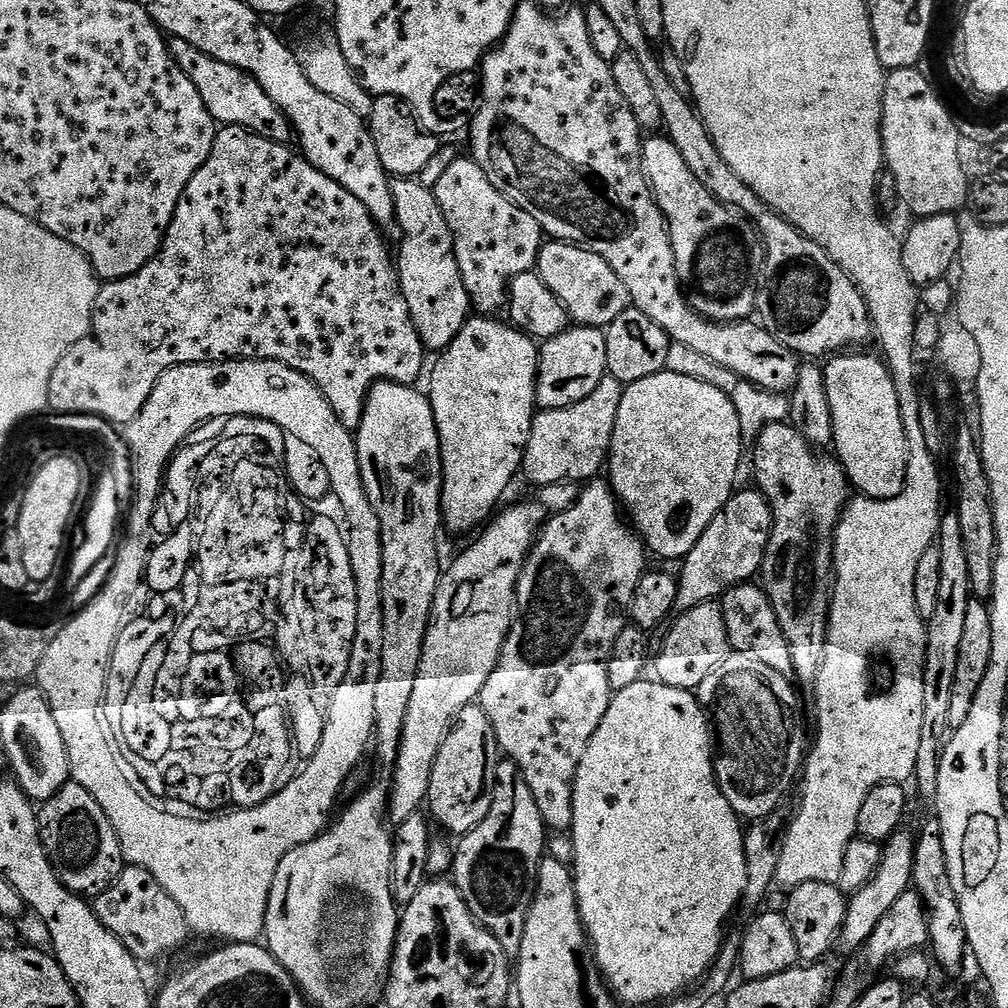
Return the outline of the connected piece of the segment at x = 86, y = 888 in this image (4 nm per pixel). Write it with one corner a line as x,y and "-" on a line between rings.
66,783
39,809
40,837
52,859
61,884
85,898
101,896
123,874
126,861
118,834
106,818
106,810
94,802
94,794
82,786

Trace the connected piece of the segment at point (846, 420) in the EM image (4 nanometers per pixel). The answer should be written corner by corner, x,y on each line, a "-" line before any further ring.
836,354
823,365
830,414
834,418
834,456
844,467
848,483
857,493
869,496
872,500
889,500
902,494
908,473
908,443
898,406
898,390
894,390
894,378
888,373
887,363
879,355
856,355
860,354

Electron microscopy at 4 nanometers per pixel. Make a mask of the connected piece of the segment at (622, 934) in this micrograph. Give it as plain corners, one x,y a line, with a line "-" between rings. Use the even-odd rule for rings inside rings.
652,678
634,682
634,686
626,686
626,690
615,693
606,710
606,718
602,718
602,726
594,730
594,738
590,738
590,746
586,746
586,755
582,757
574,782
574,822
570,829
574,862
570,867
572,877
576,879
578,910
588,934
592,959
600,967
600,975
612,995
624,1006
652,1004
655,1000
667,1002
699,985
718,958
726,935
724,923
731,918
736,904
738,908
743,901
746,890
745,829
740,828
741,817
737,816
730,802
726,802
716,784
714,732
710,727
710,716
705,705
694,697
692,692
674,690
674,686
666,686

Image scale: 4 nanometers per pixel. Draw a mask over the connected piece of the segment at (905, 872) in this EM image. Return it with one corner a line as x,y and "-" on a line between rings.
907,830
895,832
883,845
882,862
878,866
874,878
870,878
870,882
866,882
866,886
862,886
862,890
858,890
848,900
846,918
838,941
841,949
843,947
856,948
855,950
863,949
864,945
868,943
870,934
874,934
874,926
878,926
878,922
882,922
886,910
890,910
890,906
894,906
894,902
898,902
898,898
902,898
902,894
909,891
914,870
915,845
916,836
908,833

